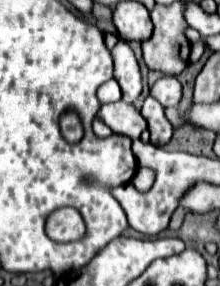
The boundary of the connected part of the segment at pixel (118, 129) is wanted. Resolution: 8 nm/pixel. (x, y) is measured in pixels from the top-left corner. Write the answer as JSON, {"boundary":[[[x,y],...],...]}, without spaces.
{"boundary":[[[124,101],[102,105],[96,113],[96,119],[106,123],[114,133],[128,135],[130,139],[140,137],[140,133],[146,129],[146,121],[140,111],[134,109],[134,105],[126,105]]]}

